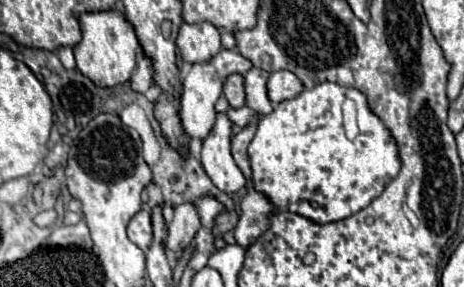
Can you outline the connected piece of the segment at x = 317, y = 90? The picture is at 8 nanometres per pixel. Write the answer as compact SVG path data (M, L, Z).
M323 82L311 90L303 90L297 98L281 102L271 114L263 116L257 124L257 134L249 144L249 158L255 188L267 194L275 208L287 208L289 212L301 214L319 224L349 218L351 214L369 206L371 200L383 192L385 184L393 180L401 168L397 142L381 118L371 112L365 94L357 88L339 86L335 82Z

